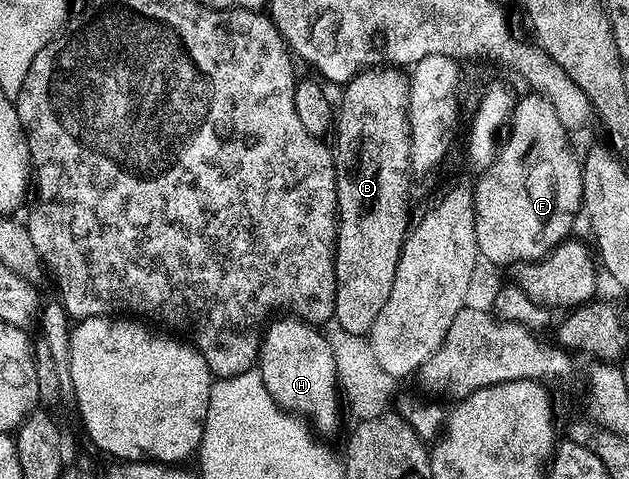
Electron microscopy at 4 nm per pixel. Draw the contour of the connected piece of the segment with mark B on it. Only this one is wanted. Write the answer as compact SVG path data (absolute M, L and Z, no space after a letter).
M372 66L364 67L357 75L354 76L352 80L349 81L342 89L343 92L343 101L338 101L337 104L337 131L334 133L335 136L335 146L334 148L334 156L333 159L335 161L335 185L337 186L337 202L339 203L339 234L335 237L335 315L334 318L341 322L341 326L345 328L345 330L349 331L350 334L359 335L366 337L368 333L371 332L371 327L373 326L373 322L377 322L377 314L381 314L381 306L385 306L385 302L389 302L389 290L393 286L393 282L395 281L395 272L399 268L399 256L403 252L403 244L406 243L407 237L409 235L409 224L407 228L407 211L411 208L411 184L413 185L413 177L411 174L411 160L410 160L410 146L411 146L411 134L410 134L410 120L409 114L407 111L409 110L409 98L410 98L410 84L411 81L409 79L408 73L404 71L402 67L399 66L387 66L389 68L371 68Z

